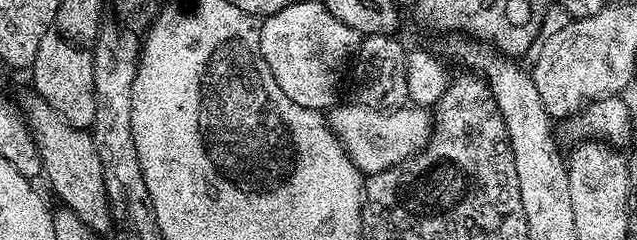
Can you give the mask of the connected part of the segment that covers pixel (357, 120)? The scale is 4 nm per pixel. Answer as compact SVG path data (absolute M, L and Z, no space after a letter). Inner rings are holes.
M339 103L329 110L328 124L330 130L338 137L344 151L350 156L350 161L363 175L388 171L393 165L400 165L412 157L417 157L423 147L430 141L432 132L432 117L425 108L403 107L400 109L373 109L361 103L345 105Z

